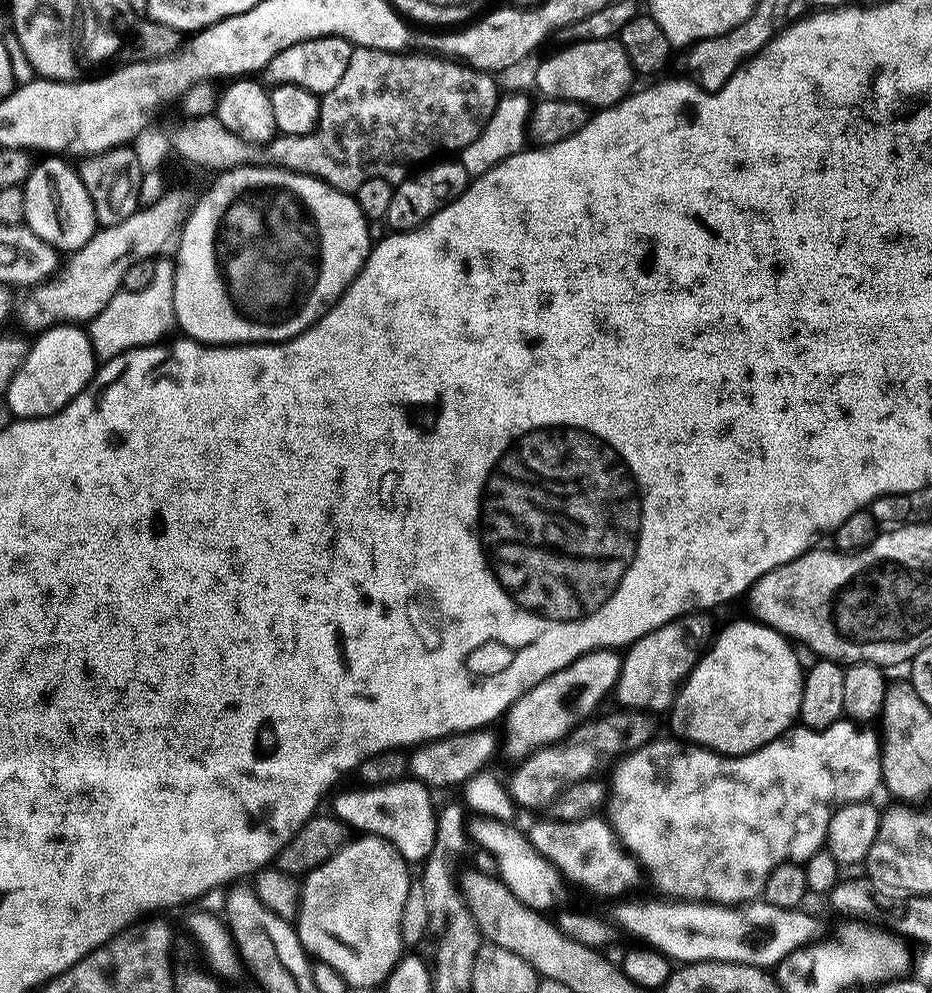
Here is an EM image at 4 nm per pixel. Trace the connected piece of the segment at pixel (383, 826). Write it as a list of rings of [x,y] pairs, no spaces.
[[[405,778],[394,780],[391,784],[379,784],[376,788],[367,786],[361,792],[346,792],[336,800],[334,815],[343,820],[349,829],[369,836],[380,836],[388,840],[409,862],[423,861],[432,855],[437,847],[436,817],[437,809],[432,809],[433,793],[419,780]]]

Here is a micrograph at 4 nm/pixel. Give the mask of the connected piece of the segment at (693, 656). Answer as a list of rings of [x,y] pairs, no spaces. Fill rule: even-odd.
[[[704,610],[685,612],[627,645],[620,662],[620,678],[614,689],[614,696],[624,703],[625,709],[649,710],[654,714],[667,713],[671,709],[680,685],[688,679],[714,639],[714,627],[708,616],[711,615]]]

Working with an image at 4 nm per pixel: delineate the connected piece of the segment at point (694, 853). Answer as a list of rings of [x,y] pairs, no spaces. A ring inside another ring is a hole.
[[[841,718],[830,726],[819,730],[793,727],[784,733],[778,740],[771,740],[761,748],[747,752],[745,756],[725,756],[713,752],[710,748],[701,748],[691,742],[685,742],[680,738],[672,740],[660,740],[654,738],[649,744],[643,744],[640,748],[631,749],[627,754],[621,755],[615,761],[616,769],[612,772],[612,781],[606,784],[606,805],[608,814],[606,821],[612,828],[619,847],[636,862],[641,869],[648,871],[652,884],[660,892],[665,892],[665,897],[679,898],[684,902],[707,902],[709,904],[721,904],[723,906],[739,906],[755,901],[761,895],[766,886],[766,878],[783,864],[803,862],[809,860],[813,854],[825,847],[828,839],[828,827],[830,818],[842,806],[853,804],[859,800],[867,801],[868,796],[882,784],[880,774],[880,754],[882,751],[881,741],[872,730],[861,730],[847,718]]]

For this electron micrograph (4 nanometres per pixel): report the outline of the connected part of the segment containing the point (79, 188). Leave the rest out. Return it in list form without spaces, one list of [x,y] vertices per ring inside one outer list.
[[[44,158],[29,172],[24,189],[26,214],[24,224],[38,238],[64,254],[77,252],[98,231],[94,202],[90,202],[90,194],[86,194],[86,186],[82,186],[82,178],[75,167],[72,168],[64,158]]]

